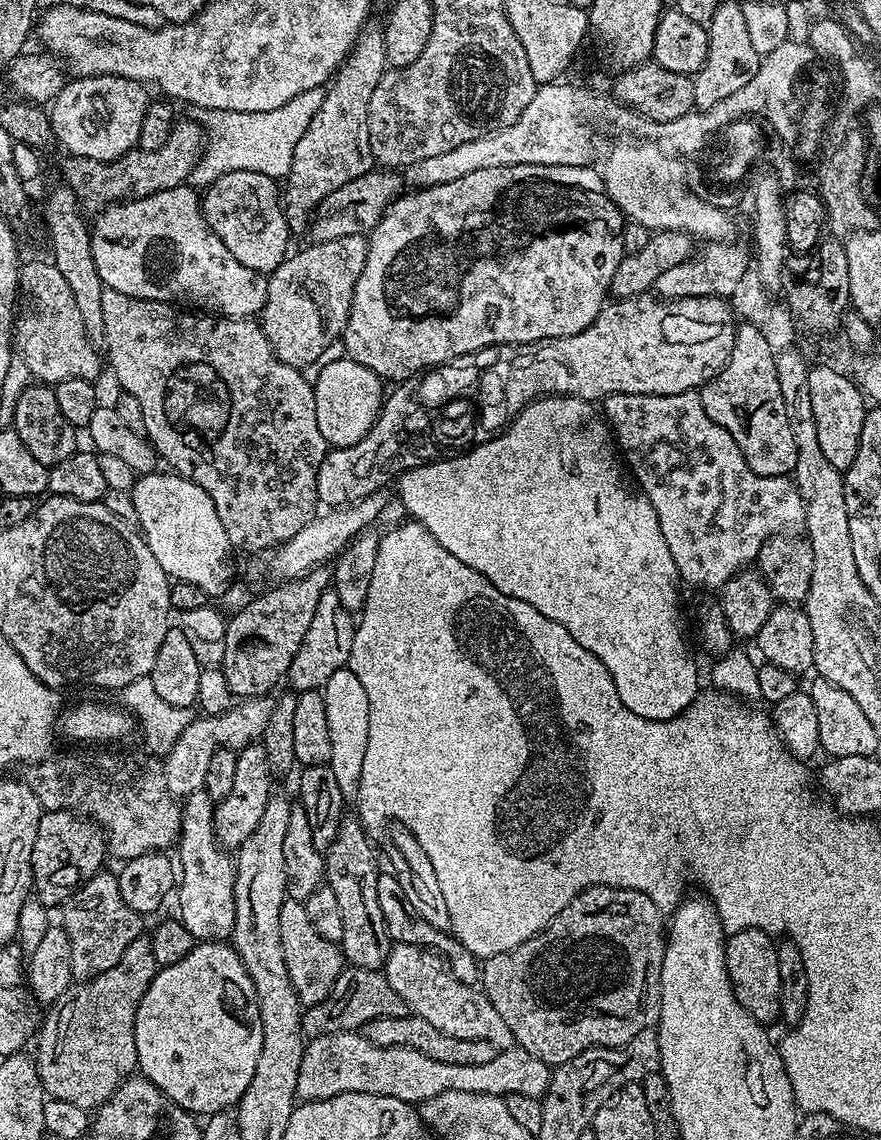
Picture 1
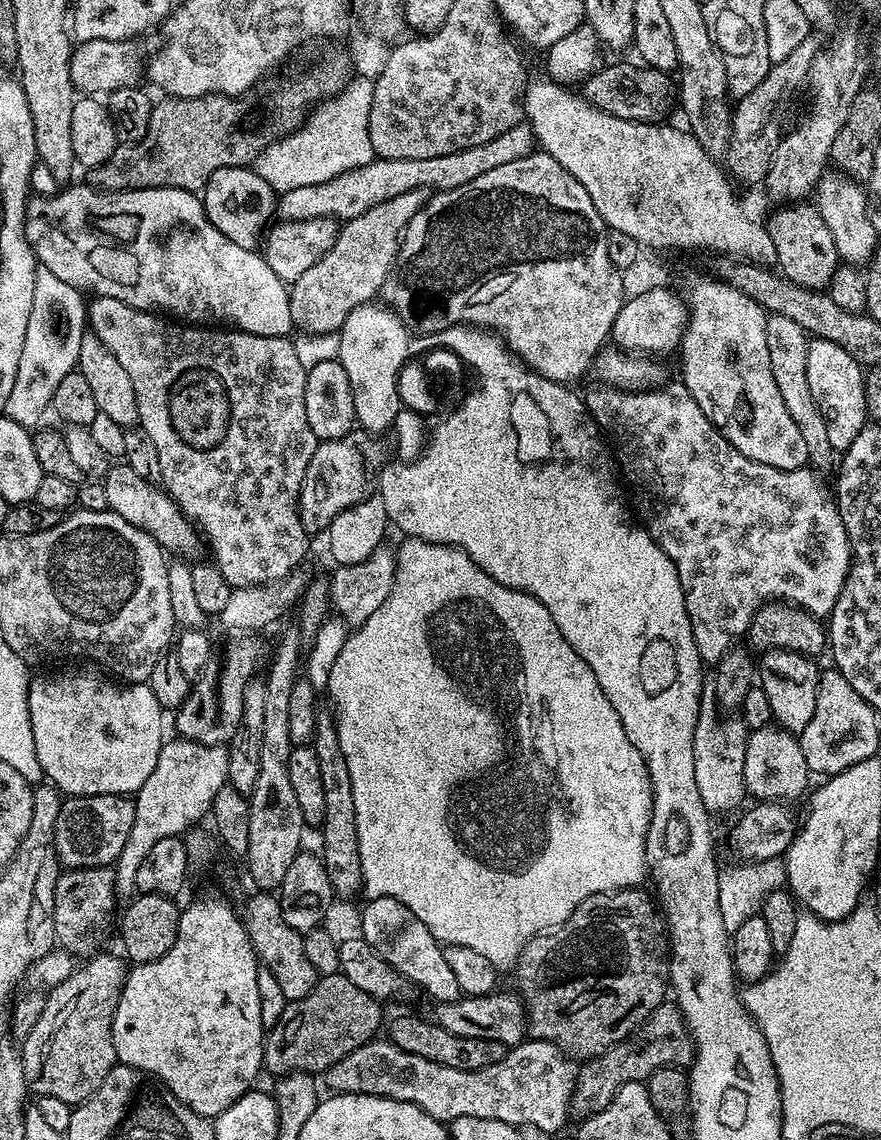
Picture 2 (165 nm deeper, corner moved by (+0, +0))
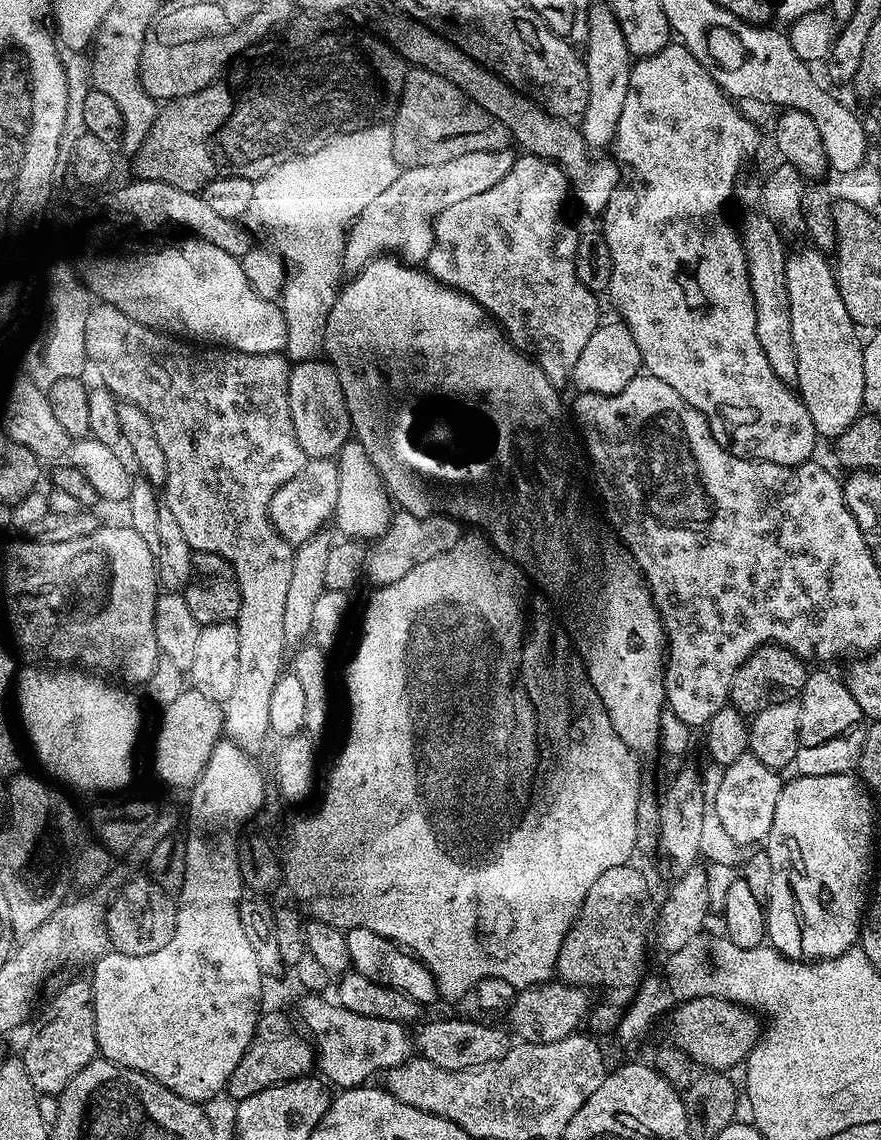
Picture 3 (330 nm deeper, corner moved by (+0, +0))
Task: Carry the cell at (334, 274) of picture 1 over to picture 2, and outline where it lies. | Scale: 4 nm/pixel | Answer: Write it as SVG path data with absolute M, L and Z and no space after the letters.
M412 189L371 206L352 220L343 221L331 250L314 262L306 274L291 281L288 289L290 318L297 329L301 328L301 333L313 336L339 333L350 310L375 301L381 295L386 278L396 267L396 255L400 253L400 241L408 220L414 218L425 199L425 189Z

